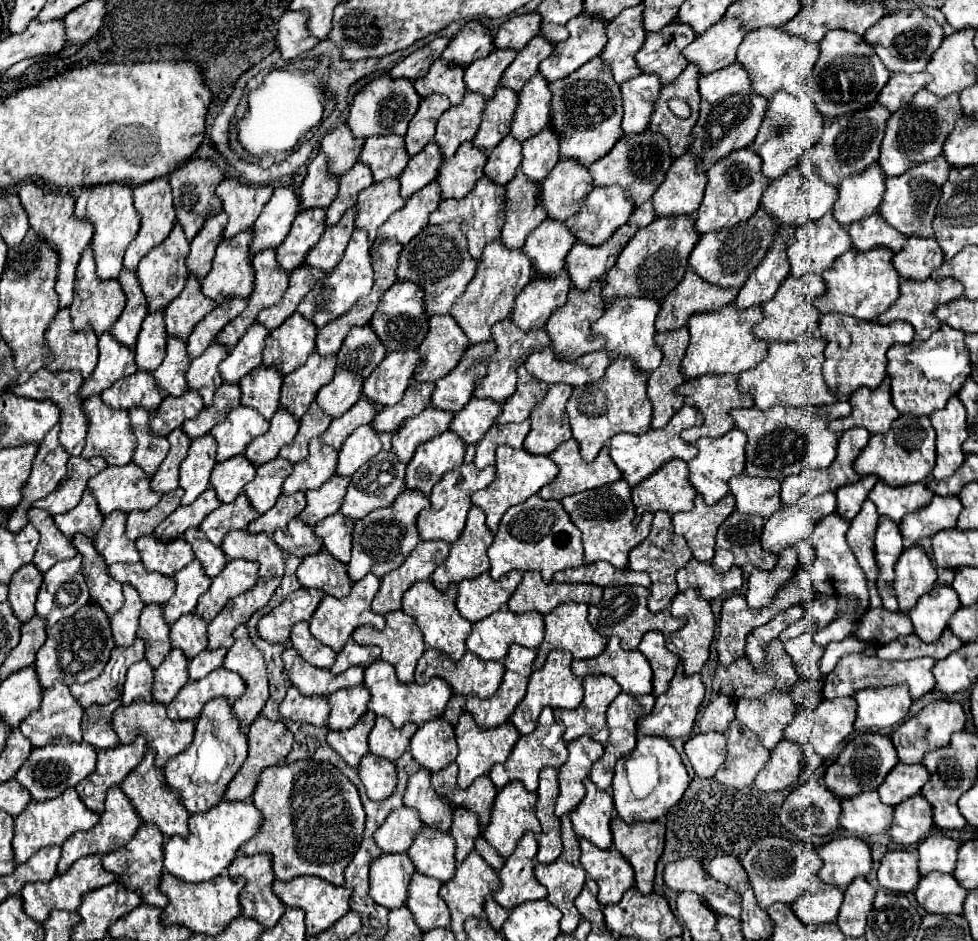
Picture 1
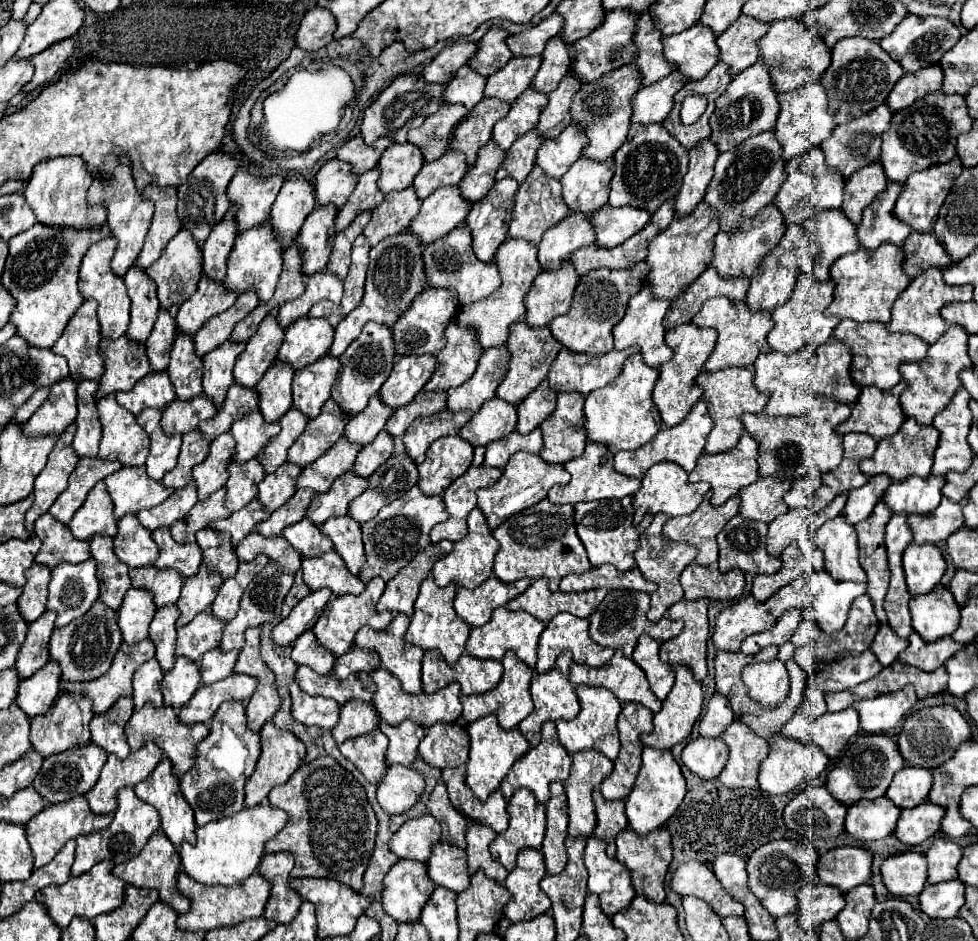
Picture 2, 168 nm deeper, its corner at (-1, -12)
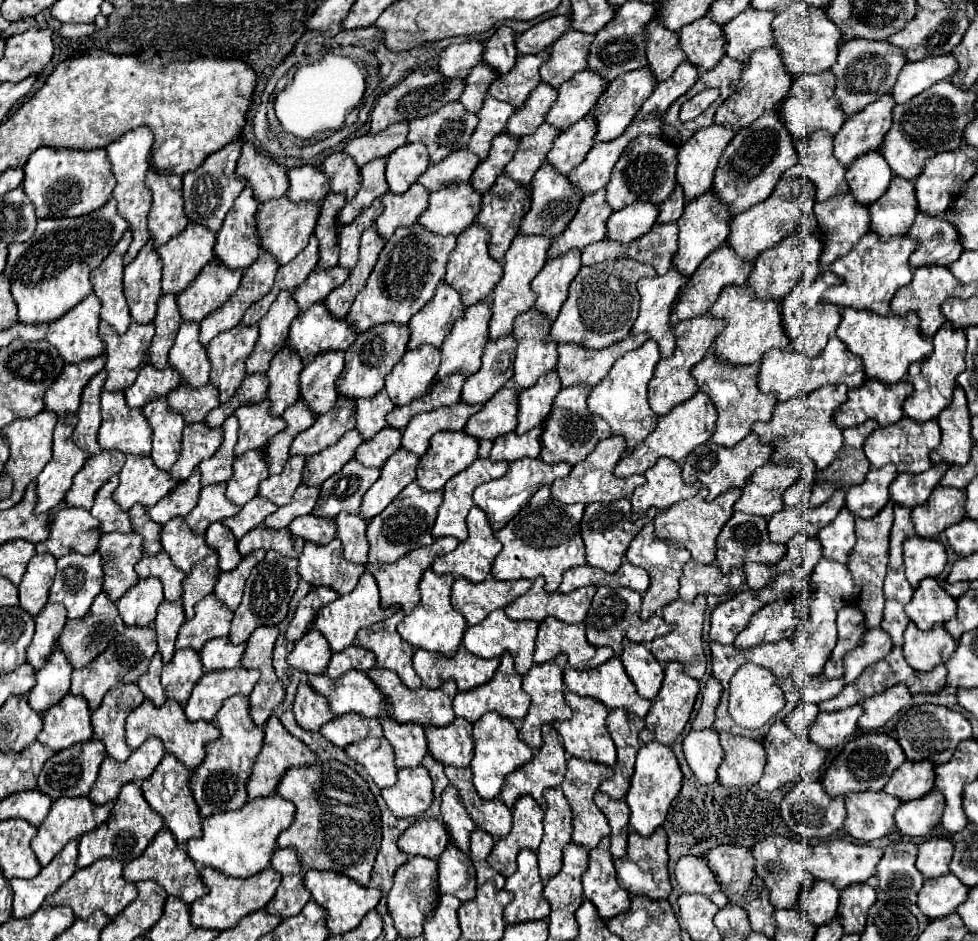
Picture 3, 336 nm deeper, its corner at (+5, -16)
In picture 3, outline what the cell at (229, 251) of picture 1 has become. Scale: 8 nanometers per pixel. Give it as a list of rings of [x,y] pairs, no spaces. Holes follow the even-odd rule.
[[[287,196],[263,202],[259,208],[259,216],[257,216],[263,250],[269,250],[279,260],[279,264],[291,262],[307,246],[319,214],[321,214],[321,202],[297,204],[297,202],[291,202]]]

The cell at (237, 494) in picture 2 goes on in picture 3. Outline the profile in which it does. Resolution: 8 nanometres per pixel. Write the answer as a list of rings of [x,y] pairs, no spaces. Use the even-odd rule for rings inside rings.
[[[251,450],[237,458],[233,468],[235,474],[227,482],[227,498],[237,506],[245,506],[257,496],[259,484],[269,476],[269,464],[261,450]]]

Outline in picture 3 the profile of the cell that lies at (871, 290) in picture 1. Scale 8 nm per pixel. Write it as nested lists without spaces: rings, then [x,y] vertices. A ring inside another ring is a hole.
[[[867,232],[845,256],[839,256],[831,262],[831,270],[841,278],[841,284],[829,288],[825,292],[825,300],[841,308],[871,310],[881,316],[887,316],[891,298],[897,292],[897,288],[907,286],[913,278],[909,256],[915,252],[915,248],[917,242],[909,236],[895,236],[883,242],[875,232]]]

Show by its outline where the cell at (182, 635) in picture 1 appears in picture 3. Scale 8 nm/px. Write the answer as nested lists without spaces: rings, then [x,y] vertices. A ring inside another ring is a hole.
[[[209,594],[205,596],[205,600],[201,600],[201,604],[197,604],[195,616],[181,626],[175,646],[179,650],[181,648],[201,650],[207,640],[229,634],[231,618],[233,612],[219,598]]]

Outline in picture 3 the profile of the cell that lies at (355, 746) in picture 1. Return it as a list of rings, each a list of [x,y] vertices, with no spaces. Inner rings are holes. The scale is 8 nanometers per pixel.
[[[365,738],[345,748],[345,754],[359,762],[379,788],[389,788],[397,782],[397,766],[393,762],[393,748],[387,738]]]

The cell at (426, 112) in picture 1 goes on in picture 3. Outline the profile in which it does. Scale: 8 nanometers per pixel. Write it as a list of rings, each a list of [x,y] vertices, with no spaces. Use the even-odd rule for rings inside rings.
[[[449,102],[445,106],[441,106],[441,110],[425,116],[425,118],[415,118],[409,122],[409,142],[421,142],[427,146],[429,150],[429,158],[431,162],[441,162],[445,156],[449,156],[455,150],[463,150],[467,146],[467,142],[471,140],[475,128],[477,128],[477,114],[467,112],[461,102]]]

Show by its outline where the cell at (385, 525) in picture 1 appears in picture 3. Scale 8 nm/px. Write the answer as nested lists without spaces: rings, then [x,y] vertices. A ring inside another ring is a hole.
[[[411,482],[379,516],[375,516],[369,522],[367,528],[367,538],[369,538],[369,562],[371,564],[387,564],[395,562],[413,548],[429,546],[433,542],[431,538],[431,528],[437,518],[437,508],[443,502],[441,490],[427,492],[419,488],[415,482]]]

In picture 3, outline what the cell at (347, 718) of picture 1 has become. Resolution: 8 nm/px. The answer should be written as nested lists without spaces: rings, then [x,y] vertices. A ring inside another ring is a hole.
[[[343,714],[321,728],[321,734],[331,740],[337,748],[345,748],[361,738],[381,738],[381,720],[379,718],[361,718],[357,714]]]

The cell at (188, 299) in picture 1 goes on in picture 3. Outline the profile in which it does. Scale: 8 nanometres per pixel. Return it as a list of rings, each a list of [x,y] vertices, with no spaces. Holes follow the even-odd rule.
[[[209,260],[209,264],[197,274],[197,278],[177,294],[177,304],[183,320],[201,322],[207,314],[221,308],[225,300],[237,290],[243,270],[231,270],[219,260]]]

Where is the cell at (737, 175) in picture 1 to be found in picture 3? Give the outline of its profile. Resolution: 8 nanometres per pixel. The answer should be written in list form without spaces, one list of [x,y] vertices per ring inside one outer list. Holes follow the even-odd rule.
[[[763,112],[753,124],[739,130],[725,148],[719,162],[719,170],[713,180],[713,190],[717,198],[731,206],[733,216],[765,200],[773,192],[783,172],[799,160],[795,146],[795,138],[785,130],[785,124],[777,116],[777,112]]]

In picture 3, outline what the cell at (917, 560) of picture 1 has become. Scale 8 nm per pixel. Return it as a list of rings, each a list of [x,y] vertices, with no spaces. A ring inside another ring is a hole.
[[[911,536],[903,544],[903,552],[905,552],[907,580],[913,588],[917,588],[917,584],[925,576],[937,578],[947,564],[945,546],[939,540],[925,540],[921,536]]]

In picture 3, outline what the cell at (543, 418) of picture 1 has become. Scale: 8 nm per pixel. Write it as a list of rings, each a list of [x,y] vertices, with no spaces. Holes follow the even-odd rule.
[[[573,384],[569,388],[563,388],[551,408],[551,414],[547,416],[543,424],[543,436],[541,436],[541,460],[545,462],[569,462],[577,464],[579,460],[585,460],[595,446],[611,436],[609,424],[601,420],[599,416],[589,412],[587,398],[591,394],[589,384]]]

